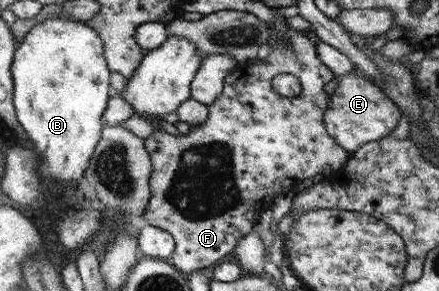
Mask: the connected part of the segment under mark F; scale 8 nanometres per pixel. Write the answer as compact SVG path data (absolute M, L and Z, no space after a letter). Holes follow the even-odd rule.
M278 16L271 20L270 24L276 28L276 44L269 48L266 59L258 59L251 64L239 62L232 69L225 77L221 94L208 106L208 119L203 124L200 124L198 127L192 127L186 134L182 135L172 136L166 133L165 130L157 130L145 139L145 147L150 153L151 160L153 160L154 172L150 178L153 194L142 216L150 226L161 227L162 230L169 231L174 236L177 248L171 256L171 262L173 262L173 266L176 266L177 269L184 271L186 274L199 269L210 271L215 264L227 259L236 247L237 242L239 242L239 238L253 231L253 224L255 224L253 220L257 220L257 214L261 210L269 208L267 204L271 204L271 200L285 195L285 192L287 192L287 180L314 179L316 176L319 176L321 170L331 170L332 174L334 174L339 170L345 169L351 158L351 151L348 151L345 147L340 147L335 138L326 129L325 116L330 106L330 94L325 92L325 84L329 84L335 77L334 71L322 61L318 52L315 52L315 44L309 38L305 38L303 34L299 34L299 32L295 32L295 30L290 28L287 18ZM286 40L291 42L291 49L286 48ZM278 74L297 76L302 84L302 91L294 97L281 96L272 85L273 78Z

